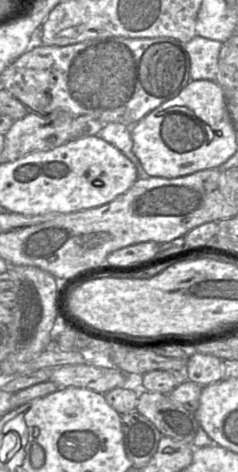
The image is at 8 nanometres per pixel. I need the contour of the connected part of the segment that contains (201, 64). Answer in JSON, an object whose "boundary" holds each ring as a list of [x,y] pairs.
{"boundary":[[[199,35],[185,44],[190,58],[190,80],[216,81],[222,44]]]}

